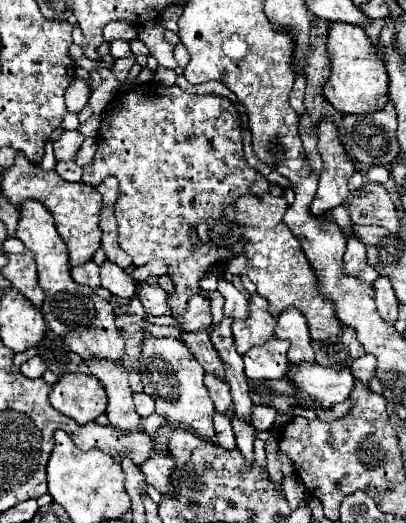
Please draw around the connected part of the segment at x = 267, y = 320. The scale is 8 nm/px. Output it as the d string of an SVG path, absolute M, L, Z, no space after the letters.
M258 293L250 297L248 309L250 309L248 319L232 323L232 337L234 337L236 351L240 355L244 355L250 347L262 345L268 339L272 339L276 327L276 317L270 315L268 303Z

